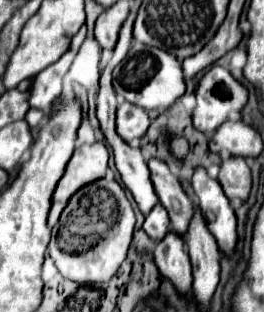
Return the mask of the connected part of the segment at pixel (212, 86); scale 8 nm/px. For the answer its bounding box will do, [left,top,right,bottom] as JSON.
[193,64,247,138]

